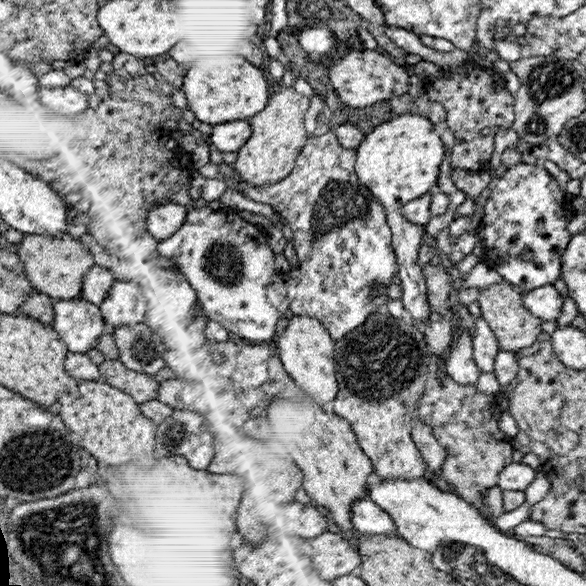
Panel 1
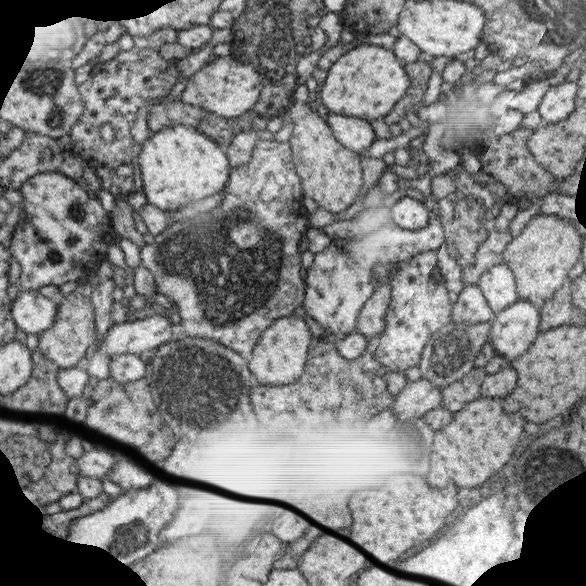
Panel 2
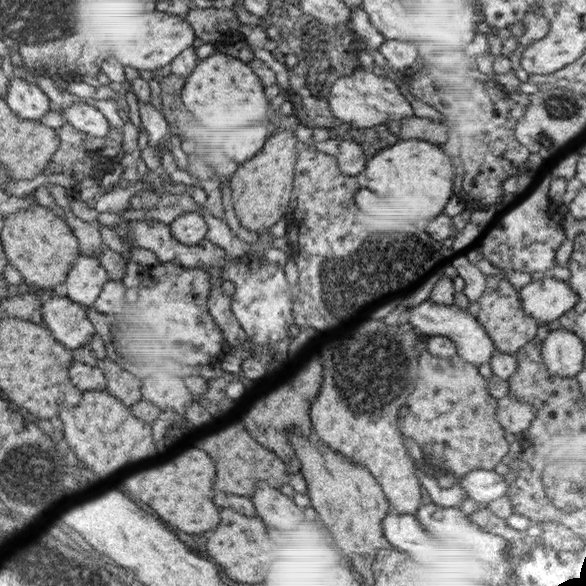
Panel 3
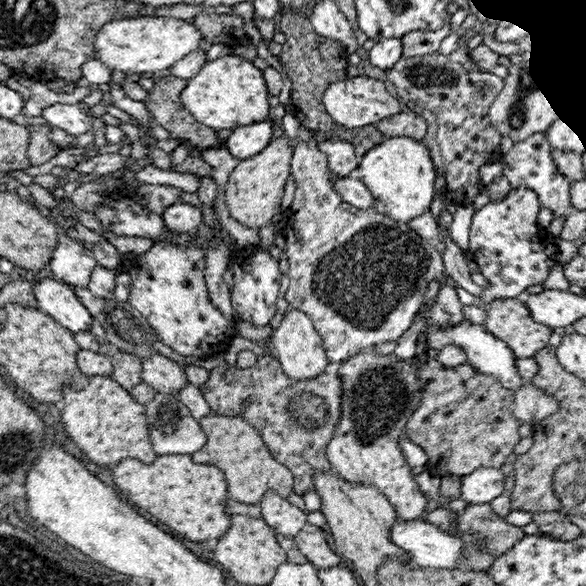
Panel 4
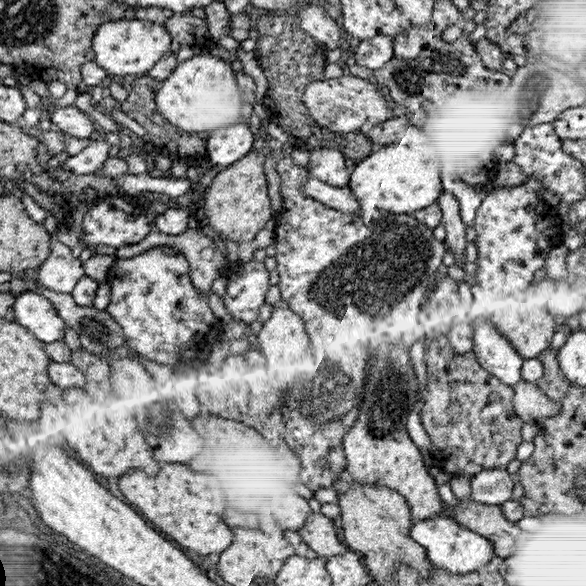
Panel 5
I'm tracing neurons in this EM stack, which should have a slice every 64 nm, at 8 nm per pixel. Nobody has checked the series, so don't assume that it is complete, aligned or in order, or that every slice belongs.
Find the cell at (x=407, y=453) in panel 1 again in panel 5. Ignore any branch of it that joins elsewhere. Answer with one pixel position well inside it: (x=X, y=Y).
(x=377, y=450)

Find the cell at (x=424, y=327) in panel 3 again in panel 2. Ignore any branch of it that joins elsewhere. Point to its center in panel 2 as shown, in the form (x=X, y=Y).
(x=154, y=331)

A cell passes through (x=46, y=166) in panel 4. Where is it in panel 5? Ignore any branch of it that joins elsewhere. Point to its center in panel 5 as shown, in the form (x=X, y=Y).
(x=91, y=160)

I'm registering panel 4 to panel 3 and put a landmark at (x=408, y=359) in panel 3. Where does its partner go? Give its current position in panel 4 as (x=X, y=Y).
(x=420, y=377)

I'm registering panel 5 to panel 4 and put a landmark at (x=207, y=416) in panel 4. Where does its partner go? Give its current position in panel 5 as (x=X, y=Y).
(x=202, y=420)

